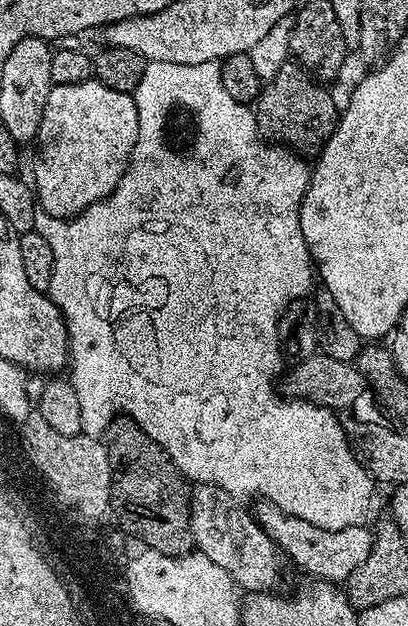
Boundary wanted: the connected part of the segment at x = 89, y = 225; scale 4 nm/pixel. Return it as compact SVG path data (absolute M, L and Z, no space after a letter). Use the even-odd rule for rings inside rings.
M147 62L144 68L144 76L140 76L140 84L136 84L132 97L136 104L136 124L138 125L138 131L136 132L136 144L130 153L130 162L126 165L126 171L120 180L120 184L116 184L116 188L107 198L102 199L101 202L92 204L86 210L75 214L74 217L69 220L65 218L54 218L50 214L43 214L41 212L35 213L34 215L33 233L37 234L39 238L44 239L48 245L50 245L48 258L49 261L54 261L54 267L50 270L50 287L48 287L48 293L52 301L58 305L58 311L62 314L62 319L66 321L66 335L70 341L68 381L70 385L74 387L76 400L84 400L86 404L92 404L90 420L103 418L105 414L116 407L121 408L121 410L130 410L130 412L134 414L134 417L138 418L140 423L142 423L142 426L145 426L146 430L149 430L154 438L157 438L159 442L162 442L162 444L166 446L166 449L170 450L170 454L174 455L178 466L199 473L200 476L209 476L212 480L212 486L219 486L221 490L229 490L230 493L235 496L242 496L241 494L258 494L254 496L271 502L274 506L280 507L285 514L291 514L300 520L308 520L308 524L316 524L316 528L339 530L345 526L363 525L364 519L362 519L362 517L365 516L366 509L370 506L370 497L374 494L376 483L368 471L355 460L354 453L350 451L350 442L346 438L346 433L342 431L342 426L338 422L338 415L326 406L318 406L314 402L307 402L305 398L283 396L280 390L280 395L278 395L278 390L274 387L274 377L277 376L278 369L281 368L282 362L284 363L282 347L278 344L278 321L284 312L284 308L288 308L288 304L292 304L292 300L307 297L315 285L313 282L316 282L316 270L310 261L310 253L304 244L304 236L300 232L300 208L302 207L302 201L304 200L306 189L310 183L311 167L308 165L308 162L306 166L305 160L302 159L305 157L303 157L301 153L295 152L293 149L281 144L267 144L264 141L262 135L258 132L258 125L254 119L253 109L251 109L247 103L232 100L232 96L228 96L228 92L224 92L224 84L220 80L219 63L164 64L163 62ZM177 106L182 110L187 110L190 114L198 114L198 127L194 130L194 143L192 143L183 154L178 150L173 150L173 148L166 143L166 114L172 113Z

